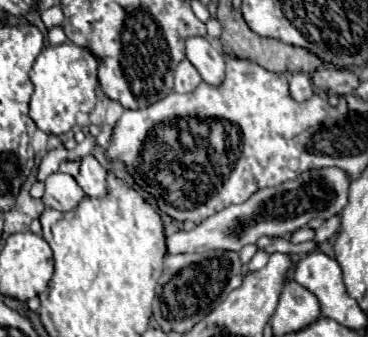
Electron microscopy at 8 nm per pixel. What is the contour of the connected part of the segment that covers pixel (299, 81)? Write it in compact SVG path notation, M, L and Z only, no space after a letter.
M295 72L289 78L289 94L297 100L297 102L305 102L313 96L313 86L309 82L309 76L303 72Z

